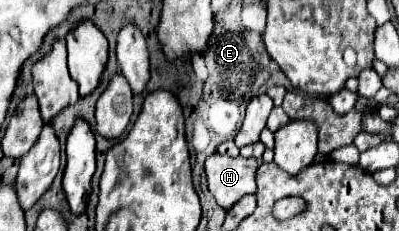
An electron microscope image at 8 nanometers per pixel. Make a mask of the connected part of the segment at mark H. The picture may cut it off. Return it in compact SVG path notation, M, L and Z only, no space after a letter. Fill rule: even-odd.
M210 155L206 159L206 179L216 203L230 209L240 197L256 193L256 169L256 159Z

